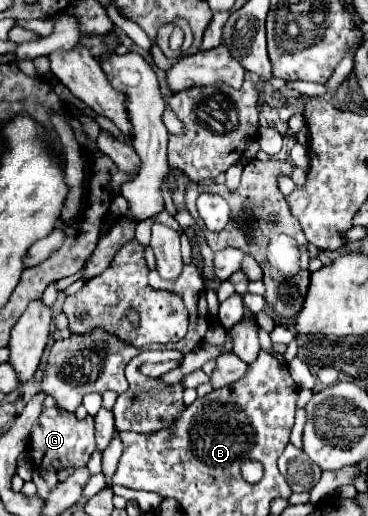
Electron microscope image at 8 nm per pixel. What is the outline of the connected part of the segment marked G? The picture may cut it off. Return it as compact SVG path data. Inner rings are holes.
M56 407L42 411L30 433L30 461L40 471L58 473L66 467L84 467L94 453L94 419L76 419L74 413L60 411Z

